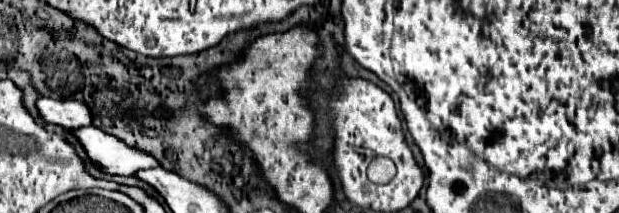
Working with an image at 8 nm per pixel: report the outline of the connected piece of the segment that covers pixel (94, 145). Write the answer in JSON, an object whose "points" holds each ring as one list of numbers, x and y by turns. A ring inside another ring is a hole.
{"points":[[84,126,76,130,68,130,68,132,76,136,76,140,82,144,90,162,96,164,106,174,130,176,138,170,158,166,150,154,126,146,116,136,110,136,94,126]]}

